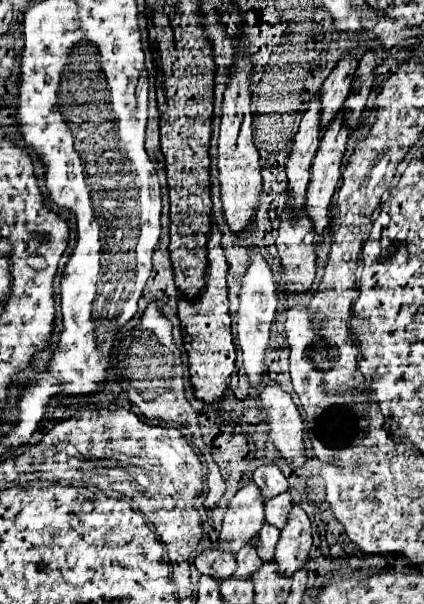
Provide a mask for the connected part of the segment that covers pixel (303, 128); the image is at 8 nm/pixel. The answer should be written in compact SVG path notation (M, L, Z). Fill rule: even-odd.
M315 94L309 102L307 112L303 114L299 132L293 142L291 156L285 164L289 190L293 192L293 198L289 200L289 204L293 204L295 212L303 208L305 190L307 190L307 182L311 174L311 162L315 158L321 138L323 138L323 130L319 130L319 94Z

